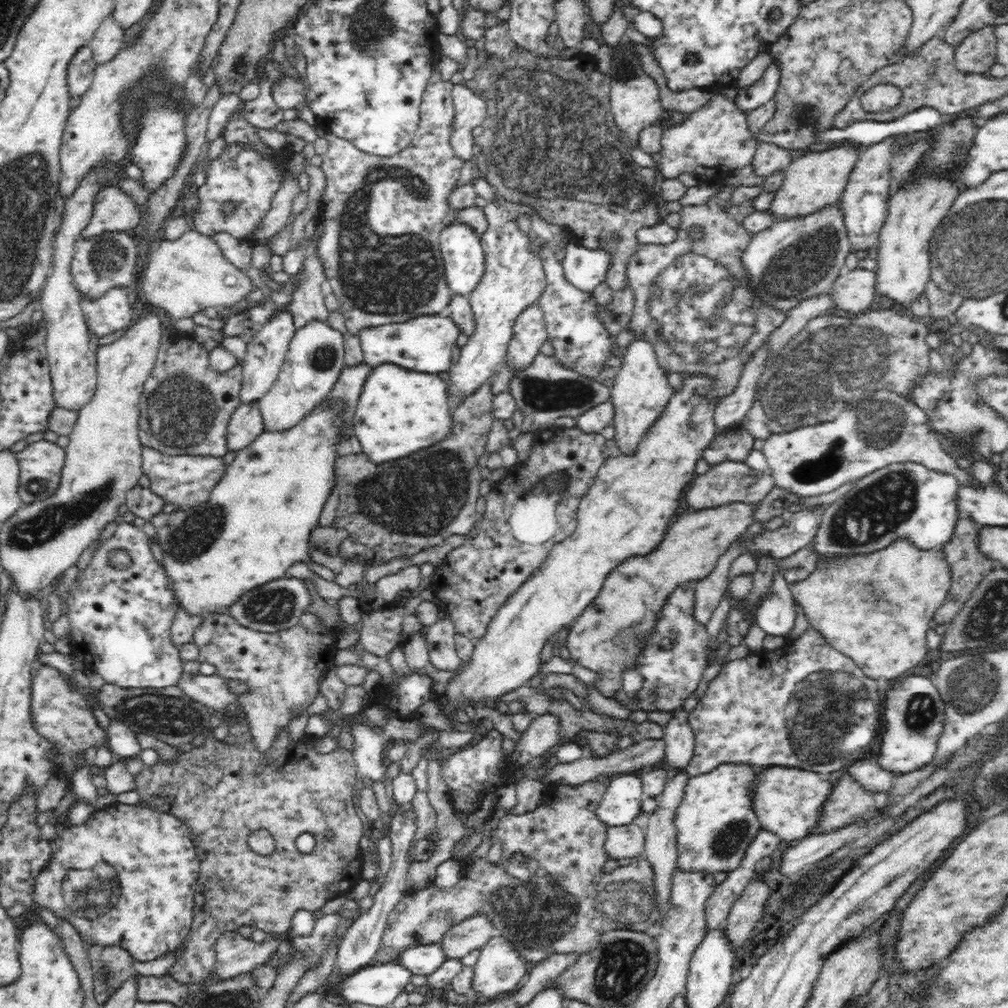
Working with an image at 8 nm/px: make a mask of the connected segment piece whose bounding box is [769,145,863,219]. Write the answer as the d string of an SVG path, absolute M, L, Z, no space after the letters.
M832 146L824 152L806 154L793 160L784 170L785 177L781 187L775 192L769 211L777 218L793 219L821 210L826 204L837 202L843 195L850 175L860 160L863 148L854 146Z

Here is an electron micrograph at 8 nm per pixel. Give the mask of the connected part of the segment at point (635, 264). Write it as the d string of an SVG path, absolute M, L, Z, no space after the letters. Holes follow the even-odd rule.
M725 186L713 193L712 198L710 198L708 202L704 202L704 204L698 204L696 206L682 206L682 208L678 210L680 222L675 228L676 240L666 245L640 245L626 264L627 286L633 291L635 299L633 314L628 326L626 326L626 329L634 335L634 340L644 340L652 344L654 353L656 354L656 361L659 365L661 365L661 368L665 371L666 376L672 373L678 373L678 375L683 378L690 377L691 374L702 374L708 375L709 377L712 376L712 378L716 379L716 394L723 397L727 397L736 388L736 386L738 386L737 382L742 376L745 364L753 357L753 354L758 349L766 346L771 332L774 332L774 330L776 330L776 328L778 328L788 316L786 310L778 310L770 305L766 305L766 302L764 302L760 296L756 297L754 288L750 286L750 280L748 280L748 270L744 270L743 268L742 255L747 249L747 245L750 244L754 234L744 226L743 222L746 217L749 217L750 214L757 211L753 205L755 199L744 200L744 202L740 202L738 205L732 204L732 193L732 188ZM694 224L702 226L705 232L704 238L698 242L694 242L688 235L688 228L690 228L690 226L694 226Z

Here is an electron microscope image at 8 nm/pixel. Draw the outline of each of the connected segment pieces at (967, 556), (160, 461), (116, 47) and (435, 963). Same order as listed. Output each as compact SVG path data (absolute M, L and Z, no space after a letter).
M960 518L957 521L954 535L941 547L945 554L945 560L949 562L950 588L948 596L941 608L936 610L933 621L938 625L948 624L962 610L966 601L971 599L973 590L980 584L982 576L992 572L997 565L992 562L984 553L981 553L980 545L977 543L980 531L976 531L976 524L973 518Z
M142 447L143 471L151 480L154 494L167 503L178 506L180 510L196 509L210 499L210 493L225 474L222 457L202 455L166 456L152 447Z
M112 14L100 24L94 39L90 42L90 48L96 66L113 60L118 52L122 51L128 35L118 27Z
M439 943L410 946L400 950L392 960L400 962L413 974L428 976L442 966L446 955Z

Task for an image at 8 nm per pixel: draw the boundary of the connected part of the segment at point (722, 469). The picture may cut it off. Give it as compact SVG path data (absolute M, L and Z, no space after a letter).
M724 461L695 477L686 492L686 504L692 510L715 508L716 505L730 504L734 501L759 506L774 487L774 479L768 471L763 473L752 469L743 461Z

